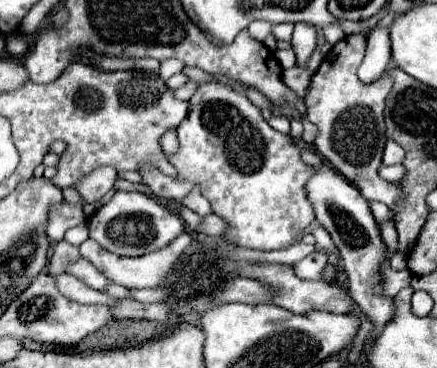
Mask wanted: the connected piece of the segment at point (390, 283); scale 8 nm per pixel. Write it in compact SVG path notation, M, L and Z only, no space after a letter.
M384 262L382 266L382 276L384 276L384 290L388 296L396 296L404 286L410 286L410 280L412 280L412 272L408 270L394 272L390 270L388 262Z

